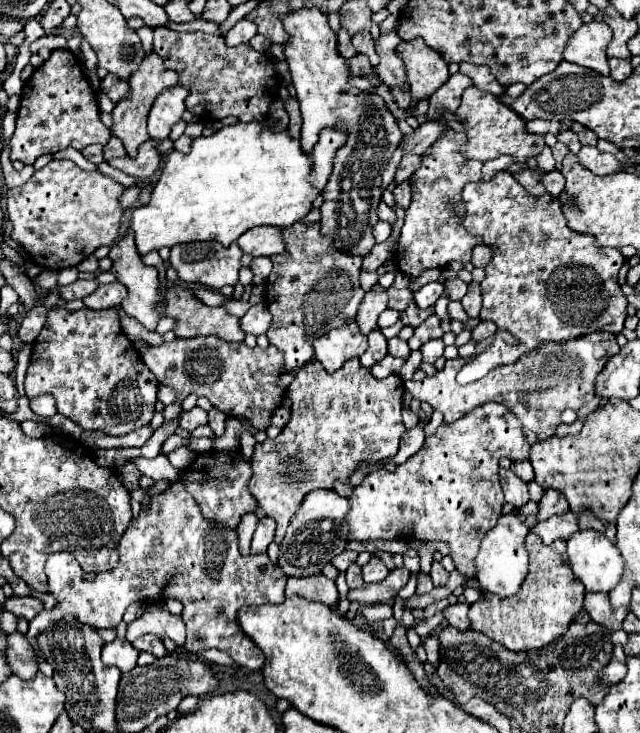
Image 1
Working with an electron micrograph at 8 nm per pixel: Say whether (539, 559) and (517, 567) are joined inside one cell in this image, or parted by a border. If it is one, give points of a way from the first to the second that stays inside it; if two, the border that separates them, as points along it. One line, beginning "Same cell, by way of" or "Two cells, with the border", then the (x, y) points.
Two cells, with the border (481, 591), (491, 592), (500, 598), (507, 598), (517, 594), (529, 570), (529, 556), (525, 547), (525, 539), (529, 533)

